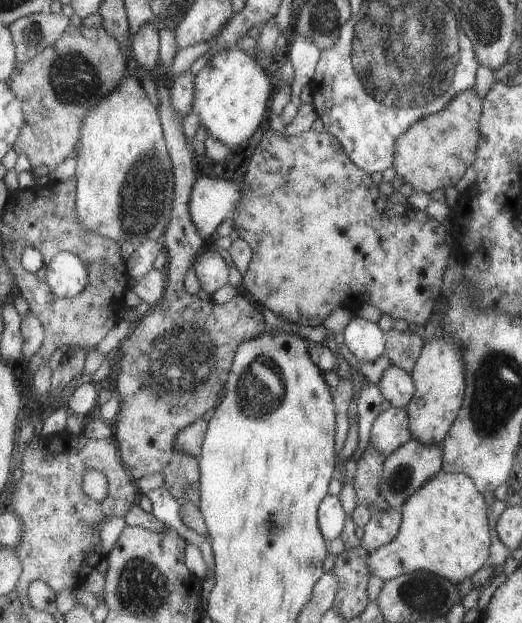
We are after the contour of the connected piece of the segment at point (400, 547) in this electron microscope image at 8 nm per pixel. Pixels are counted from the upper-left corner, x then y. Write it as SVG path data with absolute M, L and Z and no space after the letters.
M441 470L400 509L403 521L398 536L369 554L372 575L386 582L411 572L431 572L459 584L484 567L491 539L487 507L470 475Z

